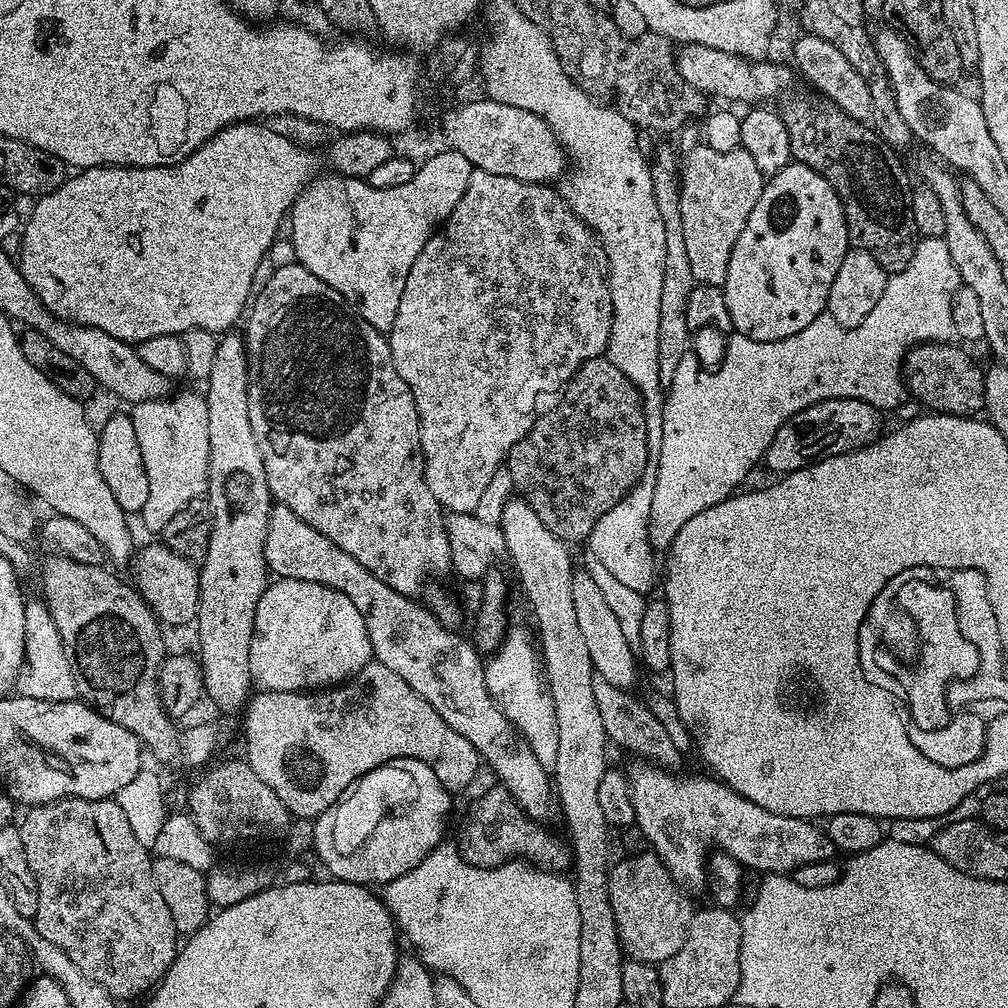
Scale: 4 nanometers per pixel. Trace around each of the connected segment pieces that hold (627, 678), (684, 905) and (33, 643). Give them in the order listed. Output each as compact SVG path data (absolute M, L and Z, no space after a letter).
M587 570L573 571L574 578L574 611L578 617L578 627L585 638L586 646L590 653L593 673L600 675L614 686L631 689L636 680L636 664L638 668L637 653L626 642L618 617L610 610L606 598L594 586L594 578L590 578Z
M643 850L637 856L628 856L611 865L608 870L608 893L614 910L614 922L618 926L620 947L627 959L659 965L670 954L675 954L686 942L686 930L692 921L694 905L688 901L689 893L676 883L666 865L656 857L655 852Z
M43 599L31 601L26 611L26 638L24 639L24 667L16 678L15 691L22 696L62 702L76 700L76 679L68 661L66 650L62 646L62 638L58 634L58 626L54 626L48 605Z

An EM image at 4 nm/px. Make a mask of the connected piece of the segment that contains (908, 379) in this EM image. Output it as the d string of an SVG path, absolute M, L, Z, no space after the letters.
M925 342L917 344L915 348L908 349L908 355L904 358L904 387L916 400L921 400L925 404L925 409L936 414L945 416L970 416L985 411L984 407L984 373L983 367L976 365L976 360L968 352L963 352L960 348L955 348L952 342Z

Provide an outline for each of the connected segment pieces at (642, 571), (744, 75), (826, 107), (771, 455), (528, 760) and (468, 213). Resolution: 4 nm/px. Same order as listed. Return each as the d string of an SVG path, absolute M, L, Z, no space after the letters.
M649 454L646 458L646 466L642 470L642 478L638 478L638 482L629 492L618 502L618 506L614 506L611 510L606 510L606 514L602 514L602 518L598 518L598 522L594 522L594 530L588 535L586 547L589 548L591 559L602 562L602 566L606 566L606 570L610 570L610 574L614 574L614 578L618 578L618 582L625 584L629 590L641 594L648 594L652 587L658 584L658 560L656 564L656 556L652 553L652 540L648 537L648 527L652 524L652 511L657 507L654 502L654 486L658 478L658 455Z
M697 44L683 45L676 52L676 69L680 72L680 77L684 79L685 85L689 89L703 92L705 97L717 96L720 100L737 100L743 106L760 106L765 102L772 102L775 96L780 96L792 84L794 72L791 67L784 64L771 64L768 58L745 58L735 56L726 50L714 50L714 46L698 46Z
M812 94L808 102L792 100L782 108L786 134L790 134L793 161L810 166L810 170L822 174L822 178L830 182L830 186L838 194L840 205L844 208L849 245L874 254L878 266L882 266L885 272L901 272L910 262L910 258L914 258L918 233L914 226L912 209L914 184L913 181L908 181L908 172L896 157L899 156L897 149L887 147L867 123L850 118L831 100L825 100L819 94Z
M828 399L791 416L774 436L764 459L776 474L788 475L822 458L853 452L872 444L882 432L879 409L860 399Z
M273 503L266 530L264 553L269 573L286 579L321 583L340 591L362 614L372 643L375 663L390 666L438 714L446 726L458 730L470 746L476 748L481 761L492 767L496 780L511 794L529 819L548 822L561 815L560 802L554 791L554 780L545 761L529 741L521 738L504 717L496 699L486 690L485 661L471 639L463 640L449 625L443 624L435 611L419 608L410 596L398 594L386 582L374 578L358 558L350 558L346 550L334 546L326 534L318 534L314 526L306 526L294 510Z
M473 168L470 186L466 186L466 194L458 198L458 206L454 206L448 219L432 233L426 246L422 246L422 254L414 258L414 266L410 266L410 275L406 277L406 287L402 290L402 302L398 302L394 326L392 331L387 333L394 366L402 382L406 382L406 386L410 386L414 394L420 419L424 473L430 486L430 494L434 494L441 508L448 512L475 513L490 478L494 478L496 471L507 461L508 451L534 426L537 416L546 415L556 405L580 365L596 356L604 356L608 351L608 339L612 329L612 303L608 280L600 273L596 256L592 253L594 236L577 218L574 210L570 210L563 195L554 189L556 188L547 183L531 184Z

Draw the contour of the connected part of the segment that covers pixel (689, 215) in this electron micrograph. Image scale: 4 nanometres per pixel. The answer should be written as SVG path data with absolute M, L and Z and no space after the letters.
M700 142L696 147L687 149L680 173L682 238L686 238L686 254L690 257L690 267L697 284L723 289L726 270L730 270L730 254L734 254L734 242L738 242L738 234L742 234L742 226L746 226L746 218L750 218L750 210L754 210L754 202L758 202L765 183L764 173L758 170L754 158L750 158L742 147L710 150L708 144Z

